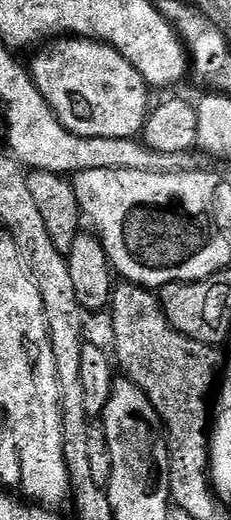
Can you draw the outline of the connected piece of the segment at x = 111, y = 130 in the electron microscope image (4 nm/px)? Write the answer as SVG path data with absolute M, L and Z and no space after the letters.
M57 37L41 49L31 66L33 84L68 131L84 139L131 139L144 132L151 110L151 88L127 57L107 43L84 37Z

